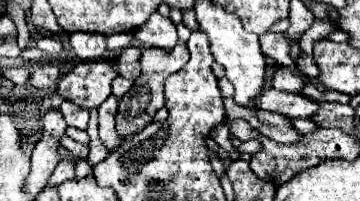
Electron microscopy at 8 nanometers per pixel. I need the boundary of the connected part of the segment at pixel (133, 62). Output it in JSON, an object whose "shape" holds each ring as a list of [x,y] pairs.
{"shape":[[[128,47],[118,55],[108,55],[108,59],[116,61],[116,73],[120,77],[134,81],[140,75],[140,53],[142,51],[136,47]]]}

